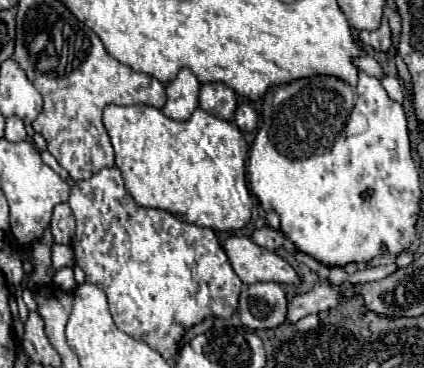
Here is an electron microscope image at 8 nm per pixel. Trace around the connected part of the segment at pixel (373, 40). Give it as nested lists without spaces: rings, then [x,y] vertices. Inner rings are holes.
[[[383,17],[381,27],[375,29],[375,31],[361,31],[361,33],[359,33],[359,39],[361,39],[365,45],[373,47],[373,49],[387,51],[387,49],[391,47],[391,29],[389,29],[387,19]]]

